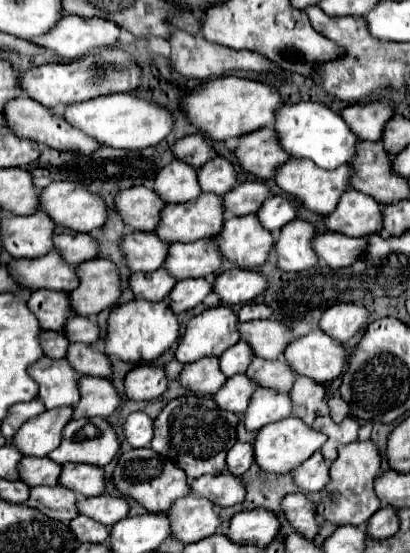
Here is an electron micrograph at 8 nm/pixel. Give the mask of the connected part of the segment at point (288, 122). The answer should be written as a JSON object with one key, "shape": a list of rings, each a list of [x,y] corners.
{"shape":[[[297,102],[279,106],[273,130],[277,132],[281,150],[285,150],[289,156],[313,160],[317,166],[327,170],[333,170],[341,164],[351,164],[355,156],[355,144],[359,142],[337,112],[317,102]]]}

